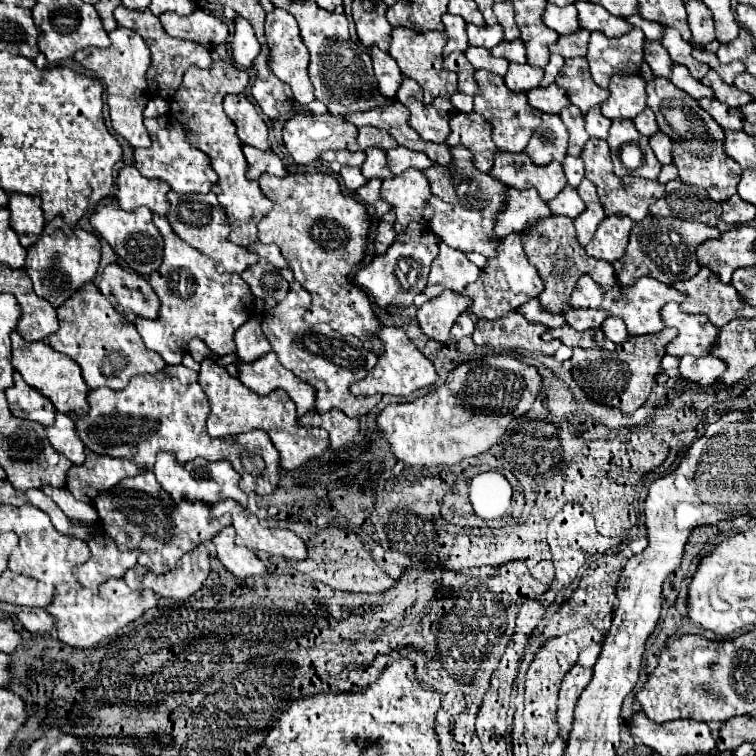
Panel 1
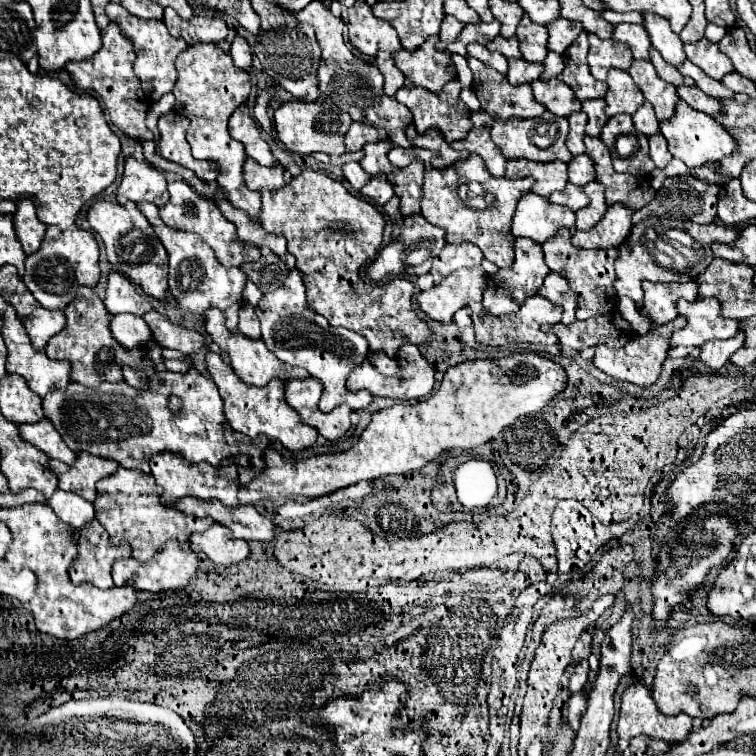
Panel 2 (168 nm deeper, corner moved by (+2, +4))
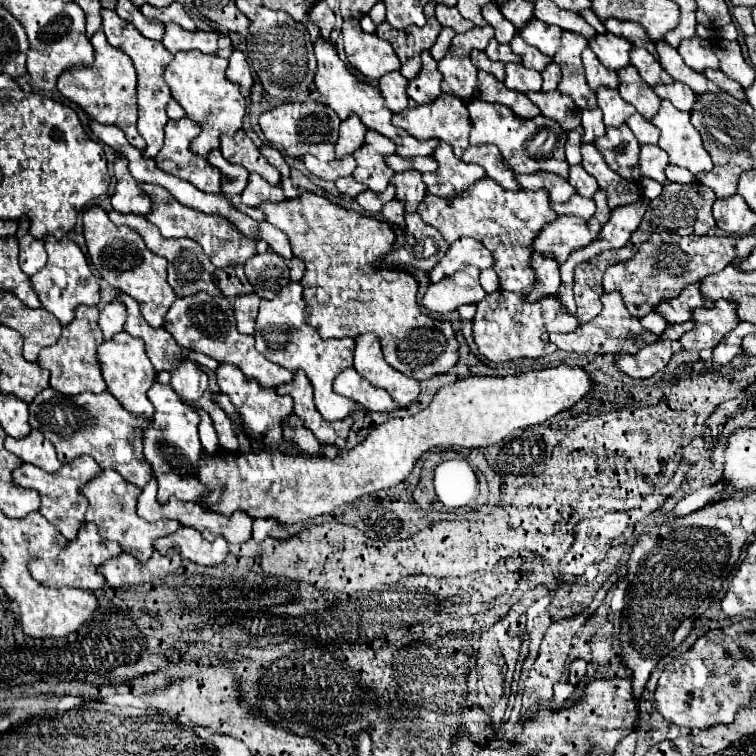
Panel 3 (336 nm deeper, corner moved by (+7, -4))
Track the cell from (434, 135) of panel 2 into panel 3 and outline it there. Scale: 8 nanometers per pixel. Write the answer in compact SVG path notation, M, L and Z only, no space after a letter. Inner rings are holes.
M439 142L439 146L433 152L433 158L437 160L439 168L435 172L423 174L423 182L427 184L427 190L433 196L455 198L477 178L485 176L485 170L481 166L465 164L453 154L453 148L445 142Z

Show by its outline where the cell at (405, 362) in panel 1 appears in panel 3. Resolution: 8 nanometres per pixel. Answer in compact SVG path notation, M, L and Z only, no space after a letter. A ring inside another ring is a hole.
M355 368L343 370L335 378L333 388L337 394L347 396L373 412L393 412L397 408L397 404L393 402L393 398L389 396L387 390L371 386L363 376L357 374Z

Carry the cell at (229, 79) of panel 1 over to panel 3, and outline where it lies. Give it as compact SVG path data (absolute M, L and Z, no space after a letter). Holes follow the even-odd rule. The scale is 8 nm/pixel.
M197 50L177 52L173 62L165 68L165 82L171 88L173 98L181 104L187 118L201 126L201 134L191 142L191 152L205 160L211 150L219 148L219 136L237 132L245 116L245 98L239 92L239 86L227 80L225 68L225 58L219 58L217 54L201 54Z

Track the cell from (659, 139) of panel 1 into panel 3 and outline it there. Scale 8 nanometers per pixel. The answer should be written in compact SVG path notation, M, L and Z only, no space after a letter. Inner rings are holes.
M645 144L641 146L641 158L639 158L639 168L641 168L641 174L647 176L647 178L653 178L657 180L659 184L663 184L667 178L665 178L665 166L667 166L667 154L665 150L661 150L659 146L651 146L651 144Z

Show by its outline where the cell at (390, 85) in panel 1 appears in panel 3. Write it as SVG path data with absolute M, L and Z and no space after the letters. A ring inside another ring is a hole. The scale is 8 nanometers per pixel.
M389 72L379 78L379 90L385 98L385 106L393 112L401 112L407 108L407 78L401 76L399 72Z

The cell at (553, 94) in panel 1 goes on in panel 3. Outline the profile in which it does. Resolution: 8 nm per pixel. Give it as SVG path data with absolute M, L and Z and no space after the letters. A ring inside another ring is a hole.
M557 90L551 92L529 92L527 94L531 102L535 102L541 110L543 116L559 122L559 126L563 130L573 130L579 126L579 108L575 106L575 102L565 96L559 94Z

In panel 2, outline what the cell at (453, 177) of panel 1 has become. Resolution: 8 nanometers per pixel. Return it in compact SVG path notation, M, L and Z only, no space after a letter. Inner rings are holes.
M472 154L468 160L448 168L448 172L446 170L434 170L434 168L426 170L422 216L428 222L434 222L434 226L442 226L446 230L446 242L456 244L456 242L470 240L482 250L486 260L494 262L498 268L510 268L514 262L514 236L510 232L514 210L516 210L518 200L526 192L530 192L532 186L534 186L534 178L522 178L522 180L494 178L486 170L482 158L478 158L478 154ZM468 182L482 184L486 198L484 196L478 196L478 198L484 200L484 208L476 208L472 204L472 200L474 200L472 196L464 198L460 194L462 188L468 188ZM486 200L490 200L490 202L494 200L496 204L488 204Z

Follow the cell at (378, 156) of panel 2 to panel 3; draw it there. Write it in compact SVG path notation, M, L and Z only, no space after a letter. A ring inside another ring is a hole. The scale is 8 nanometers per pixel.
M369 130L365 136L365 144L353 154L357 160L353 178L357 182L363 182L373 192L383 192L395 174L385 164L385 156L393 152L395 152L395 144L389 138L381 136L375 130Z

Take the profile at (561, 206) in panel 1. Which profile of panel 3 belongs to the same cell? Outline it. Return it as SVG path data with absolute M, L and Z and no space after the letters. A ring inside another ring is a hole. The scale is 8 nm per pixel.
M573 194L573 198L569 198L563 204L551 204L551 210L555 214L571 214L571 216L581 216L581 218L589 220L595 212L595 202L591 198L583 198L579 194Z

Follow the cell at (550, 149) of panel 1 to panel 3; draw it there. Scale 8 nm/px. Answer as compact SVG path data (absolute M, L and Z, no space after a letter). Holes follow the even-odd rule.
M473 98L467 102L467 110L471 116L471 142L473 144L495 144L505 158L505 162L517 174L533 174L533 172L553 172L561 178L567 178L569 164L565 160L565 142L567 132L553 120L545 116L535 116L529 120L517 118L507 106L483 102Z

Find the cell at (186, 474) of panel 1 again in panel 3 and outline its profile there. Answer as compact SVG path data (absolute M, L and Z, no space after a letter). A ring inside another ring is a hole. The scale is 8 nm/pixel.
M153 382L151 390L147 392L147 398L153 402L155 412L153 412L153 426L145 430L143 454L149 460L153 468L153 476L159 484L157 500L165 504L169 496L177 496L183 502L197 502L195 498L205 496L203 504L213 506L221 498L219 494L221 490L209 492L209 488L205 488L197 478L197 466L199 466L199 454L201 454L201 442L197 434L199 416L189 406L185 406L175 394L175 390L167 384Z

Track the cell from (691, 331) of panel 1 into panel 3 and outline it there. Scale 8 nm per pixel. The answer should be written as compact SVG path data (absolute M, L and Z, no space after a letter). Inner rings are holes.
M719 300L713 304L713 308L697 308L693 310L693 322L695 328L685 332L679 342L683 350L707 350L715 348L723 336L739 324L735 314L735 304L727 300Z

